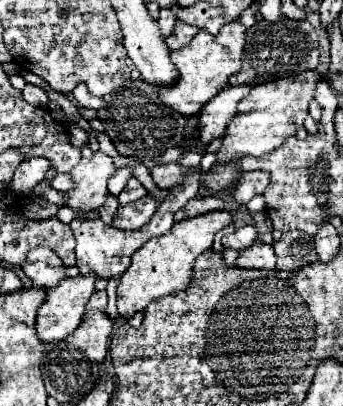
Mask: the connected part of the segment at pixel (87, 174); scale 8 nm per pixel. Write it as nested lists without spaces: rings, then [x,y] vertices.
[[[84,145],[80,163],[70,171],[74,187],[66,193],[66,207],[80,215],[98,209],[108,195],[106,183],[114,171],[116,167],[108,155],[102,151],[92,153],[90,147]]]

